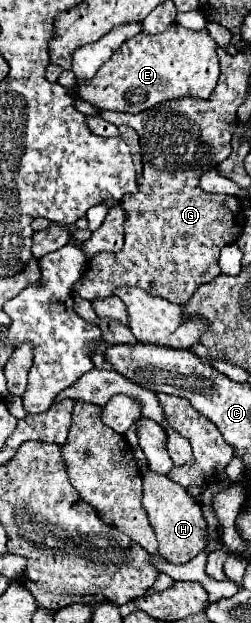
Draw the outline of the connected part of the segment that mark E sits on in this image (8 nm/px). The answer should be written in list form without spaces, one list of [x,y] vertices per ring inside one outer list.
[[[172,24],[162,34],[140,32],[126,40],[88,82],[80,82],[78,96],[96,108],[138,114],[172,98],[210,98],[218,74],[220,66],[216,58],[216,42],[212,42],[206,30],[198,32]]]

